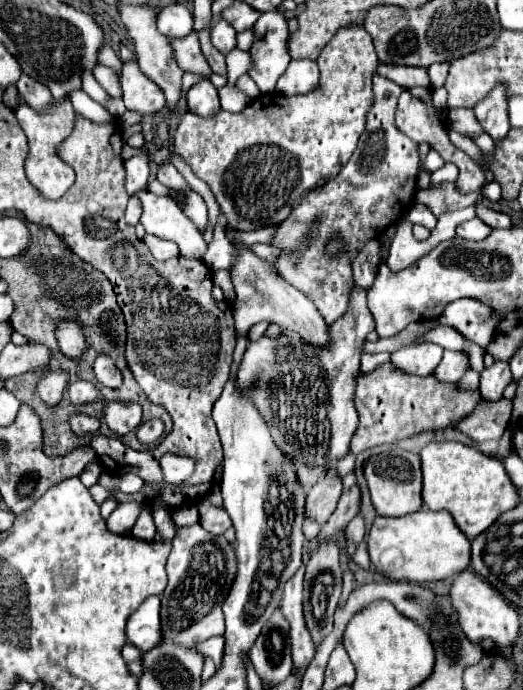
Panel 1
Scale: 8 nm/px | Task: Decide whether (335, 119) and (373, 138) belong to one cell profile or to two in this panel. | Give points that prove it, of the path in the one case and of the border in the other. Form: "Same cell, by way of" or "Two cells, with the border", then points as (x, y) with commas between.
Two cells, with the border (332, 179), (339, 174), (341, 168), (349, 161), (357, 147), (360, 135), (365, 131), (366, 117), (373, 103), (373, 77)

